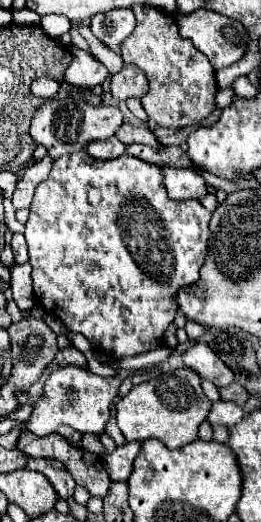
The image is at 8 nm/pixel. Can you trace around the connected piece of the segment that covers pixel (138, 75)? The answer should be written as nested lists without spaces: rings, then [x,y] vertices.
[[[125,65],[117,75],[111,77],[111,95],[115,99],[131,99],[143,97],[147,91],[147,79],[141,69],[135,65]]]

